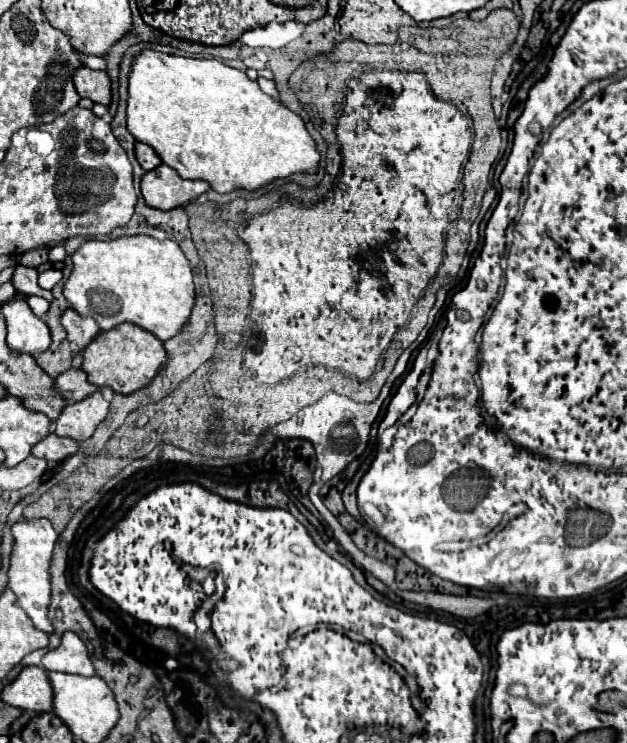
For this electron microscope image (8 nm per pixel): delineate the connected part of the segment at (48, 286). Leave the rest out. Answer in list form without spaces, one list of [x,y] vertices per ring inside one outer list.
[[[46,270],[46,272],[42,272],[40,276],[38,276],[38,284],[40,284],[40,288],[44,288],[44,290],[52,290],[52,286],[58,282],[62,278],[62,272],[60,270]]]

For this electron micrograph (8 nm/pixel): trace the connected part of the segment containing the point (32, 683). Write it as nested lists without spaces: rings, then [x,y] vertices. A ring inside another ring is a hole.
[[[24,666],[22,672],[2,688],[2,700],[20,710],[50,712],[52,688],[46,670],[40,666]]]

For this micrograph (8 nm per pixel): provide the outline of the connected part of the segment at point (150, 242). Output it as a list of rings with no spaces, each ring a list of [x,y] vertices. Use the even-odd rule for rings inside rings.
[[[138,234],[114,240],[88,240],[80,244],[80,248],[72,254],[72,272],[64,284],[64,296],[78,314],[94,318],[102,330],[110,330],[122,322],[134,322],[136,326],[152,332],[156,338],[168,340],[188,322],[194,306],[194,282],[190,264],[174,240],[158,240]]]

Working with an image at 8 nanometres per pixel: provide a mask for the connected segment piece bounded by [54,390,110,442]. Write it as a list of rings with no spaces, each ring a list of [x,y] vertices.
[[[96,390],[90,398],[84,398],[82,402],[66,404],[66,410],[56,420],[56,434],[68,436],[76,442],[82,442],[92,436],[96,426],[106,418],[108,414],[108,402],[104,400],[102,392]]]

